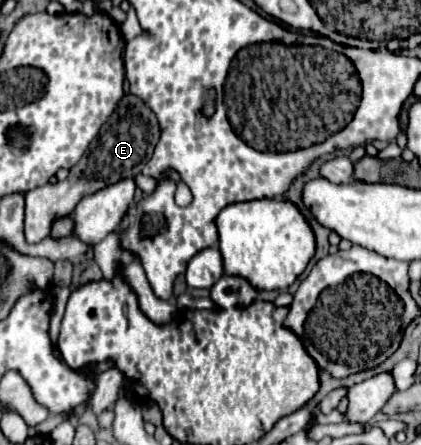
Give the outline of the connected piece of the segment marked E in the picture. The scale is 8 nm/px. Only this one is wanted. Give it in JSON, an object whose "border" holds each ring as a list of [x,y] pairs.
{"border":[[[127,93],[121,99],[117,111],[101,127],[97,139],[93,139],[85,155],[81,157],[81,161],[69,171],[69,177],[65,181],[59,181],[55,185],[47,183],[43,187],[37,187],[35,191],[25,193],[25,239],[27,243],[43,241],[51,233],[55,219],[71,215],[79,199],[83,199],[85,195],[93,195],[95,191],[103,187],[109,187],[121,179],[135,177],[137,173],[141,173],[145,163],[151,159],[157,141],[159,141],[159,123],[153,111],[139,97]]]}

